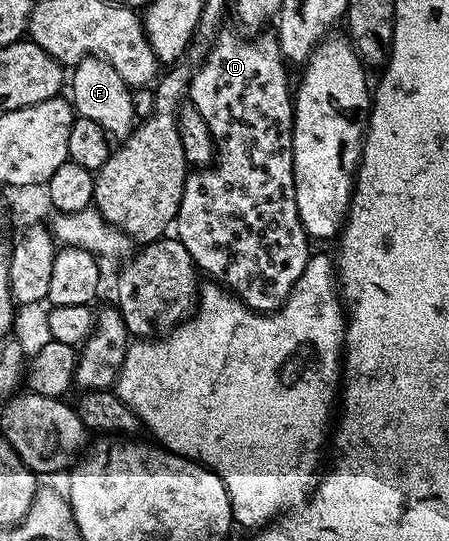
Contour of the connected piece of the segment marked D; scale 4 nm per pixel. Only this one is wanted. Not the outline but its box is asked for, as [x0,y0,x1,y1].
[175,27,311,313]

